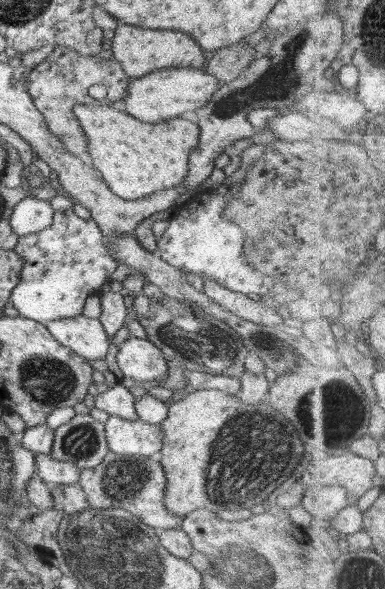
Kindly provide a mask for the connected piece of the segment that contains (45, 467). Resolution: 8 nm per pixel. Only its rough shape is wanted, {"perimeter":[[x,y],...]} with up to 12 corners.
{"perimeter":[[34,454],[37,476],[47,485],[80,480],[75,463]]}

